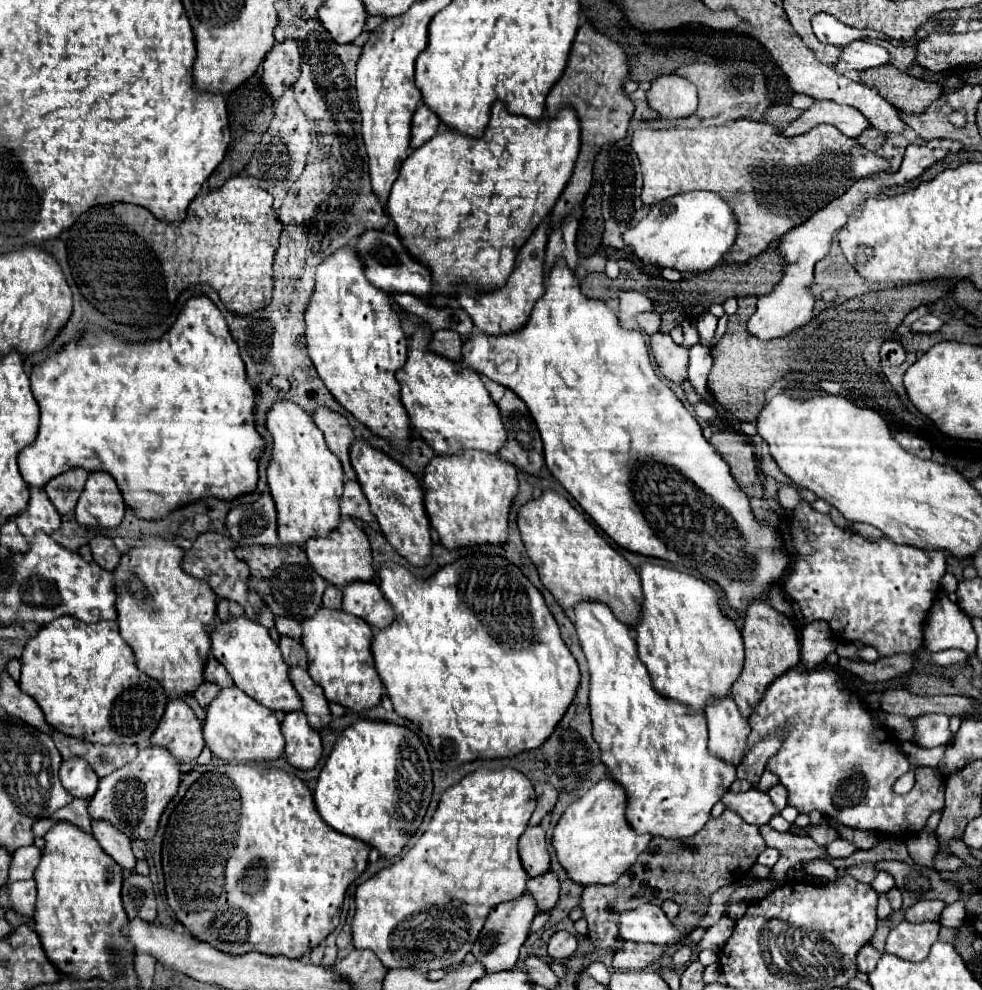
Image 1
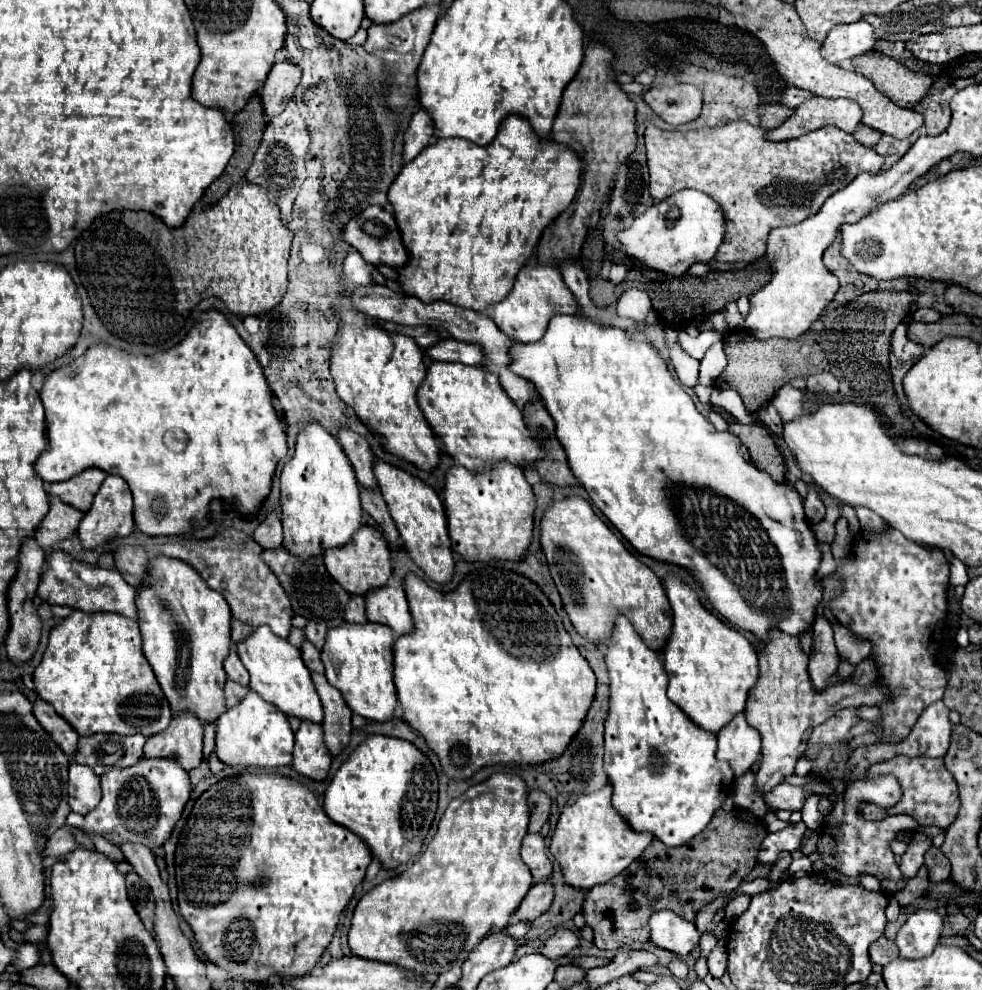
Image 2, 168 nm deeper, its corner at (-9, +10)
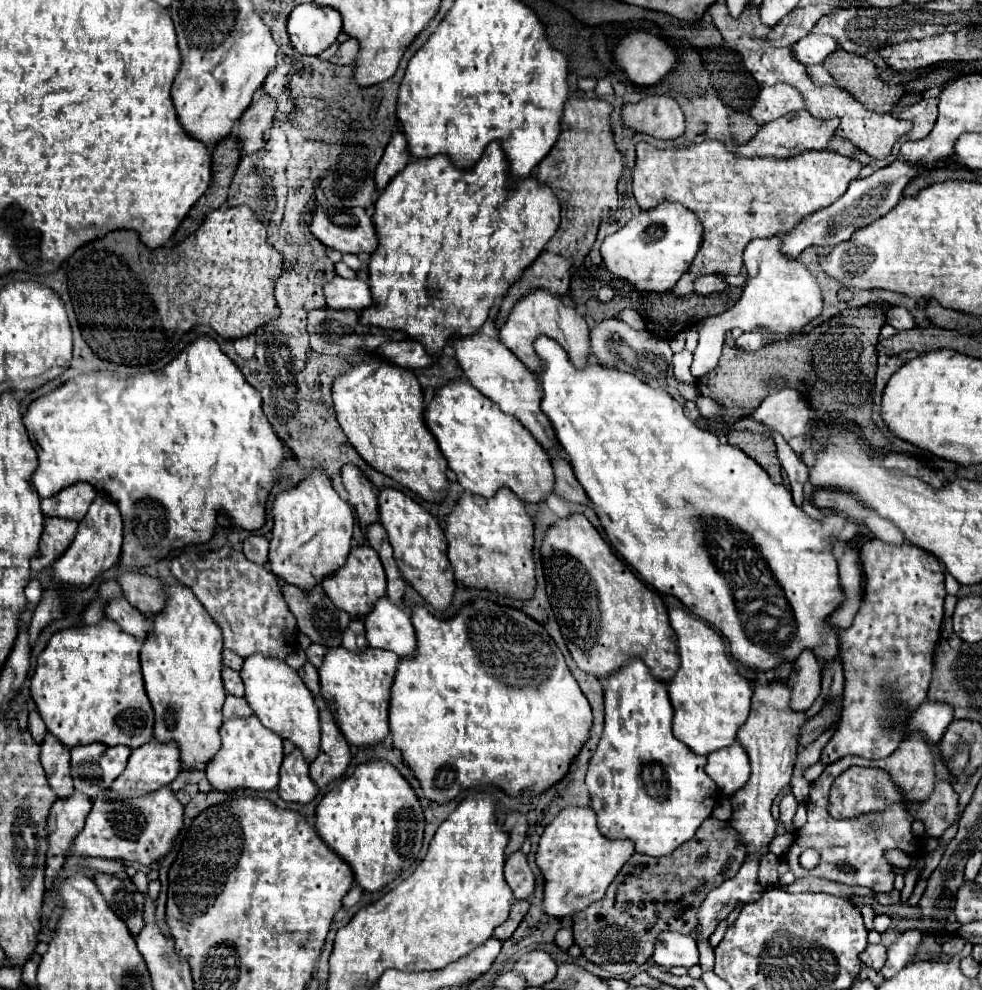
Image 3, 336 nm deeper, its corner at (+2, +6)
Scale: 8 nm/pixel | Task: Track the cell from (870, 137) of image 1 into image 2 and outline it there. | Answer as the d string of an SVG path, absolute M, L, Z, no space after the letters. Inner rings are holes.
M858 124L854 136L856 136L864 146L876 146L878 140L882 138L882 132L878 132L878 130L874 130L874 128L866 126L866 124Z

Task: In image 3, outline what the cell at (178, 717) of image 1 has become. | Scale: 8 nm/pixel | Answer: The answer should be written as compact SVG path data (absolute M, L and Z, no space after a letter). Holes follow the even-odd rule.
M151 740L145 746L139 746L131 752L125 772L109 786L109 798L137 798L137 794L151 794L161 786L169 786L179 774L179 748L173 742L159 744Z

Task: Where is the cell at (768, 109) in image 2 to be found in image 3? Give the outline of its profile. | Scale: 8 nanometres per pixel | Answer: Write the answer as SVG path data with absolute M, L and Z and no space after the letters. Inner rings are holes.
M735 114L735 124L733 124L733 128L731 128L731 134L733 134L733 142L735 144L745 144L745 142L749 142L755 134L757 134L757 130L759 130L761 126L757 126L757 122L753 122L753 118L749 116L749 114Z

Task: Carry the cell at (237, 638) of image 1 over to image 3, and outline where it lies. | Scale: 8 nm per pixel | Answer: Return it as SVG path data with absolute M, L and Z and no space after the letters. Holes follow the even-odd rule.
M253 654L245 660L241 678L245 684L245 700L249 702L255 716L283 740L291 740L303 752L303 758L311 764L317 756L317 750L321 748L319 710L313 694L303 686L299 674L285 662Z

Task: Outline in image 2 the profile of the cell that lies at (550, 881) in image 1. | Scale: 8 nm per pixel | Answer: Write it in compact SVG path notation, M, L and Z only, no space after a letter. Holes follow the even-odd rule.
M550 880L538 882L528 890L526 898L520 902L518 910L512 916L516 916L516 922L518 920L530 920L532 922L532 920L536 920L540 914L544 914L550 908L552 900L554 900L552 882Z

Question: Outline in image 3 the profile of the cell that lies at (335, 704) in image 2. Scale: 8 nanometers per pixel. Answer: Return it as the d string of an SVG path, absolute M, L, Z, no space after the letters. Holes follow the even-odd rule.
M317 696L315 702L321 710L321 752L309 768L309 776L319 788L323 788L345 774L351 762L351 752L347 740L333 720L333 714L327 710L325 700Z

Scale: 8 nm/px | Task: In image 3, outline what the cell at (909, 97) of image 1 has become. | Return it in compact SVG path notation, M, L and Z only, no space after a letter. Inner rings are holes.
M835 50L833 54L829 54L829 58L825 58L823 66L829 70L829 74L833 74L835 78L835 84L839 88L843 88L845 92L849 92L857 102L861 102L865 108L869 108L871 112L889 112L897 100L901 98L903 90L897 88L897 86L889 86L885 84L879 74L877 74L877 68L871 60L863 58L863 56L857 56L857 54L849 54L845 50Z

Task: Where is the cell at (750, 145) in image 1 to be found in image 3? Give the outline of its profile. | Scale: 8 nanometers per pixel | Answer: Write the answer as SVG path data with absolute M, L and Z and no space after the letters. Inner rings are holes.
M705 140L701 144L691 144L687 148L665 148L659 150L647 142L637 144L637 162L633 168L633 196L641 210L651 210L665 200L685 204L703 224L703 244L689 268L689 272L671 290L677 296L693 294L693 282L705 274L739 274L743 266L743 250L753 238L773 238L781 232L793 230L805 216L833 204L849 186L851 180L859 176L861 164L857 160L845 158L841 154L819 150L803 152L789 160L775 158L735 158L721 142Z

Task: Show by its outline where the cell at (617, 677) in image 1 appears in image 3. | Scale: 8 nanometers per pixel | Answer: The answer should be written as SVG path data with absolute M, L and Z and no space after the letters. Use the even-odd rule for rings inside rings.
M631 660L619 672L603 680L605 686L605 730L599 746L589 762L587 790L591 796L591 808L597 814L599 832L609 838L627 838L635 842L635 852L645 856L667 856L681 844L693 838L697 828L717 802L719 790L715 782L705 774L705 756L693 754L671 732L673 708L669 702L667 686L653 680L649 668L641 660Z

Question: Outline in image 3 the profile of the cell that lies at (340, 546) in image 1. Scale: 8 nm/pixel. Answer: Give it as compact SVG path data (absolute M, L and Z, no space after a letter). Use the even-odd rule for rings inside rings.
M355 546L349 552L347 564L339 568L331 578L323 580L323 590L333 600L333 604L339 610L345 610L351 618L363 618L365 614L369 614L369 610L373 608L373 602L385 596L385 590L387 590L385 570L381 566L377 552L371 546Z

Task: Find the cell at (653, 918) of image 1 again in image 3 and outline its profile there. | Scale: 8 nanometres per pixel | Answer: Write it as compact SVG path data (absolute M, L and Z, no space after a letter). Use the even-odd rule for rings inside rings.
M663 932L657 938L653 960L655 960L655 964L665 966L665 968L673 968L673 966L691 968L691 966L699 964L699 950L691 936Z

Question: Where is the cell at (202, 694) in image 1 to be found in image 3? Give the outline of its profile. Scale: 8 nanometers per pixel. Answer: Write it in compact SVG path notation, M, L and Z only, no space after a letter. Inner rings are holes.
M231 694L227 696L227 700L223 704L223 716L225 718L247 718L251 714L253 714L253 710L245 702L245 698L235 698Z

